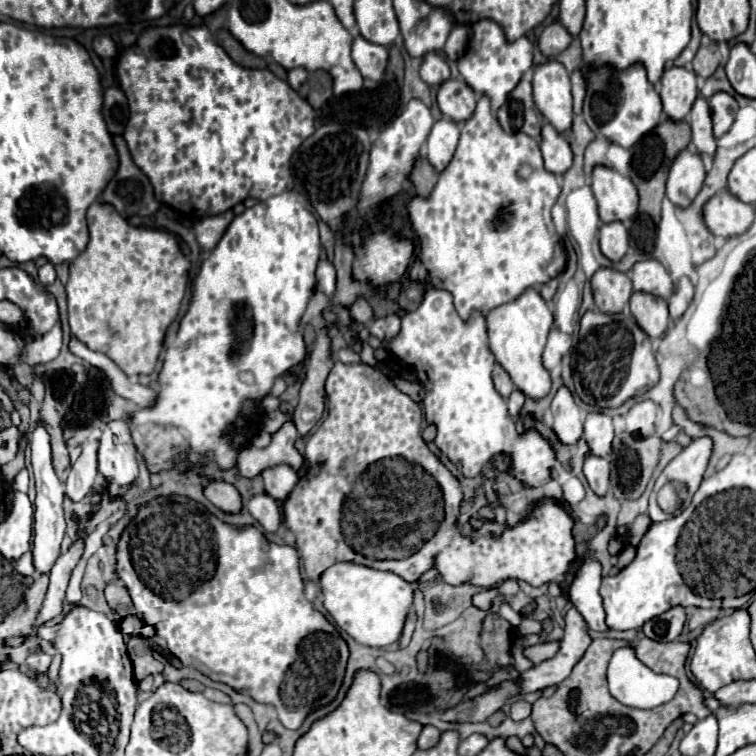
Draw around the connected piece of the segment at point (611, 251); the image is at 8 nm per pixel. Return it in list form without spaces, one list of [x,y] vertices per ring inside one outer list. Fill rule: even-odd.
[[[609,222],[601,226],[601,234],[599,234],[599,242],[601,242],[601,252],[611,260],[611,262],[619,262],[627,248],[629,248],[629,234],[627,228],[623,226],[623,222]]]

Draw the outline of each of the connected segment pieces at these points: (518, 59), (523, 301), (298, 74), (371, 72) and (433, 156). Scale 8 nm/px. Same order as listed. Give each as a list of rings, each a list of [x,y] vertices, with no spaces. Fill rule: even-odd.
[[[479,20],[471,26],[473,36],[469,40],[469,46],[465,54],[457,60],[459,72],[463,80],[479,94],[487,94],[491,98],[491,108],[497,110],[505,100],[507,94],[517,86],[523,72],[527,72],[533,66],[533,44],[527,36],[521,36],[515,42],[509,42],[505,38],[503,28],[493,20]]]
[[[527,288],[519,298],[501,304],[487,312],[487,336],[491,352],[495,354],[497,362],[509,372],[513,384],[531,398],[543,398],[551,390],[551,378],[547,370],[543,370],[541,354],[547,342],[549,328],[553,324],[553,312],[549,304],[541,298],[539,290]]]
[[[293,68],[293,70],[289,70],[289,78],[287,78],[287,82],[289,82],[291,88],[297,90],[297,88],[307,80],[307,76],[309,76],[309,72],[307,72],[305,68]]]
[[[359,34],[359,36],[353,38],[351,58],[353,58],[355,66],[359,68],[359,72],[363,74],[363,78],[381,80],[383,78],[383,72],[385,72],[385,66],[387,66],[389,52],[387,52],[385,46],[373,44],[373,42],[365,40]]]
[[[441,118],[433,124],[427,138],[427,158],[437,172],[443,172],[447,162],[451,162],[459,142],[459,126],[451,118]]]

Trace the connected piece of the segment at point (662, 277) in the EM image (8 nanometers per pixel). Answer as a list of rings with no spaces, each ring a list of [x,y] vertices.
[[[641,260],[635,262],[631,268],[631,280],[633,280],[633,290],[643,290],[649,294],[655,294],[659,298],[669,298],[671,296],[671,276],[663,268],[659,260]]]

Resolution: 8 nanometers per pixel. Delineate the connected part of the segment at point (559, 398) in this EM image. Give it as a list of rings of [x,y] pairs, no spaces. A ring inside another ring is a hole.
[[[561,386],[551,402],[553,410],[553,430],[559,436],[563,444],[575,444],[583,436],[583,422],[585,422],[585,410],[581,410],[573,394],[569,392],[567,386]]]

